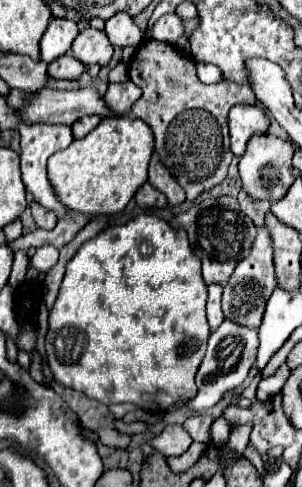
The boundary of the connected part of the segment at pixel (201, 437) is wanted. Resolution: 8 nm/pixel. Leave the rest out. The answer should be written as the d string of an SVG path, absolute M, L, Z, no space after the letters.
M192 415L192 417L188 417L186 421L184 421L184 429L190 433L190 437L192 437L192 441L200 441L200 443L210 443L210 433L208 433L208 429L210 429L210 425L212 425L212 417L210 415Z

